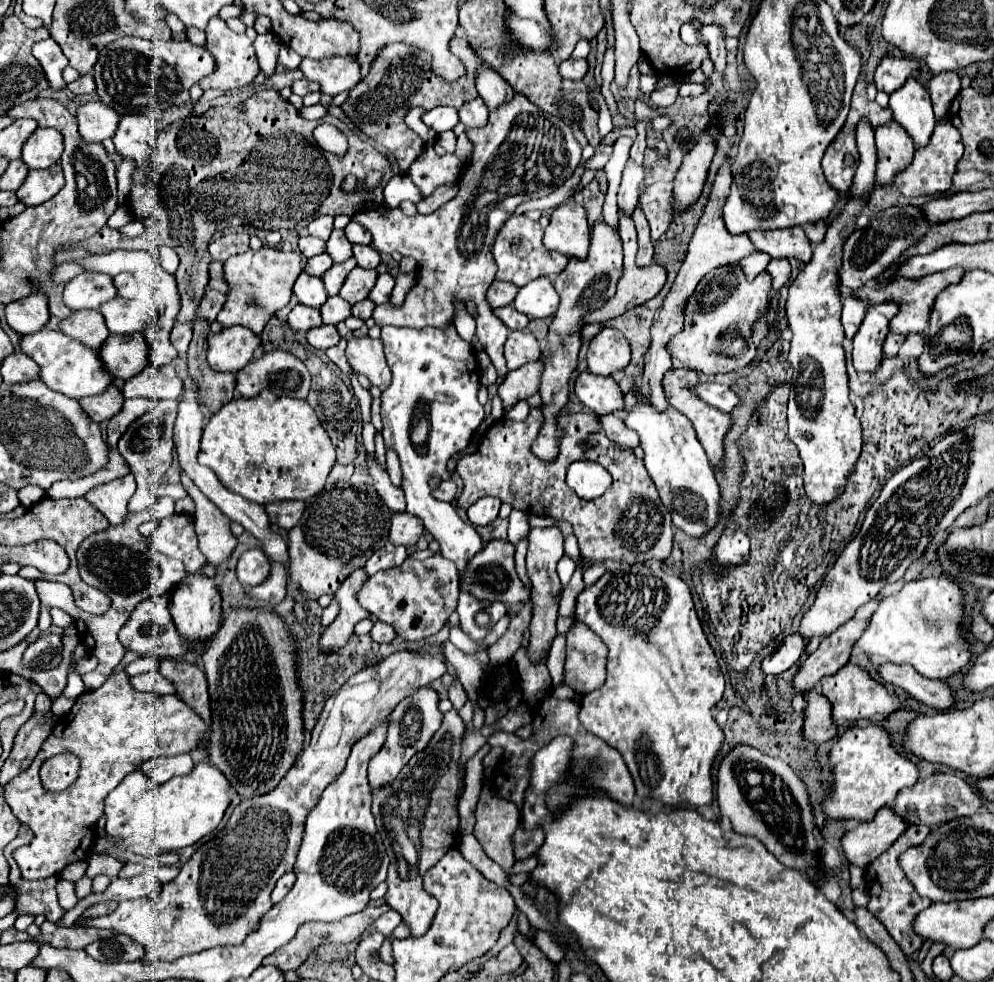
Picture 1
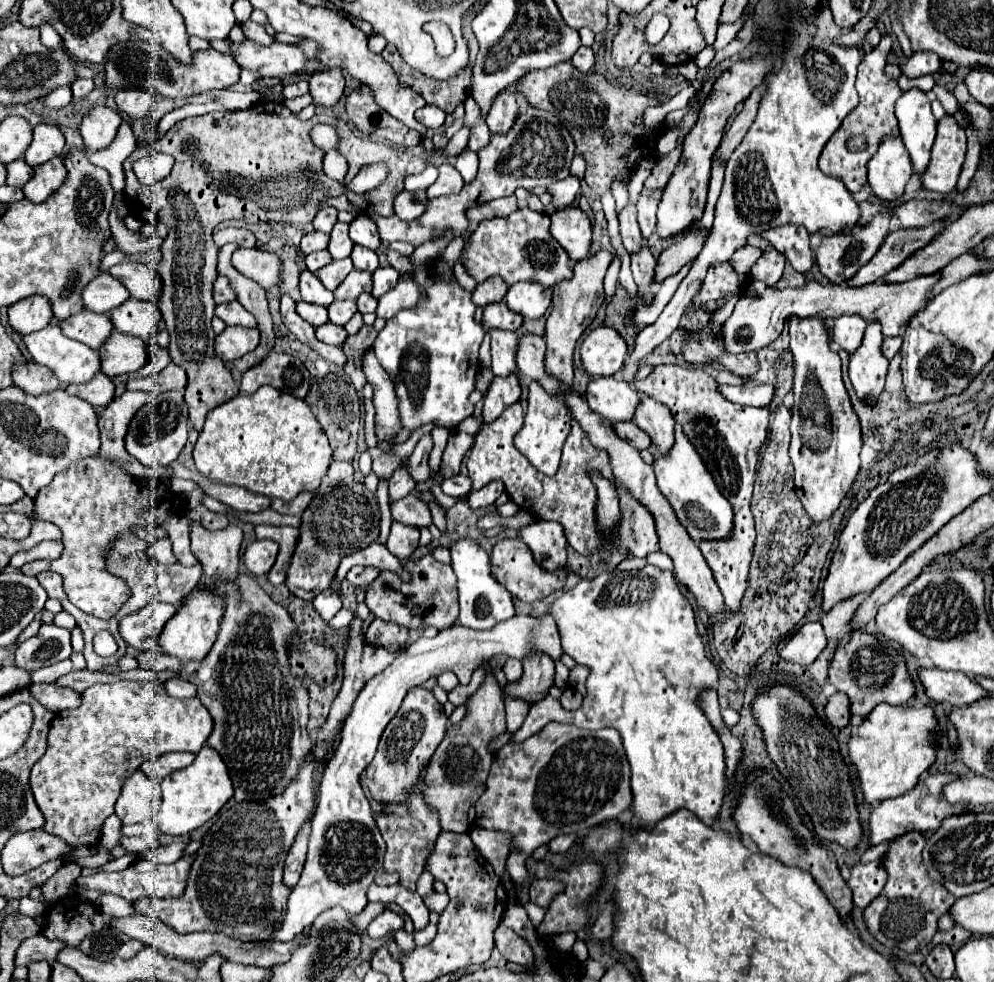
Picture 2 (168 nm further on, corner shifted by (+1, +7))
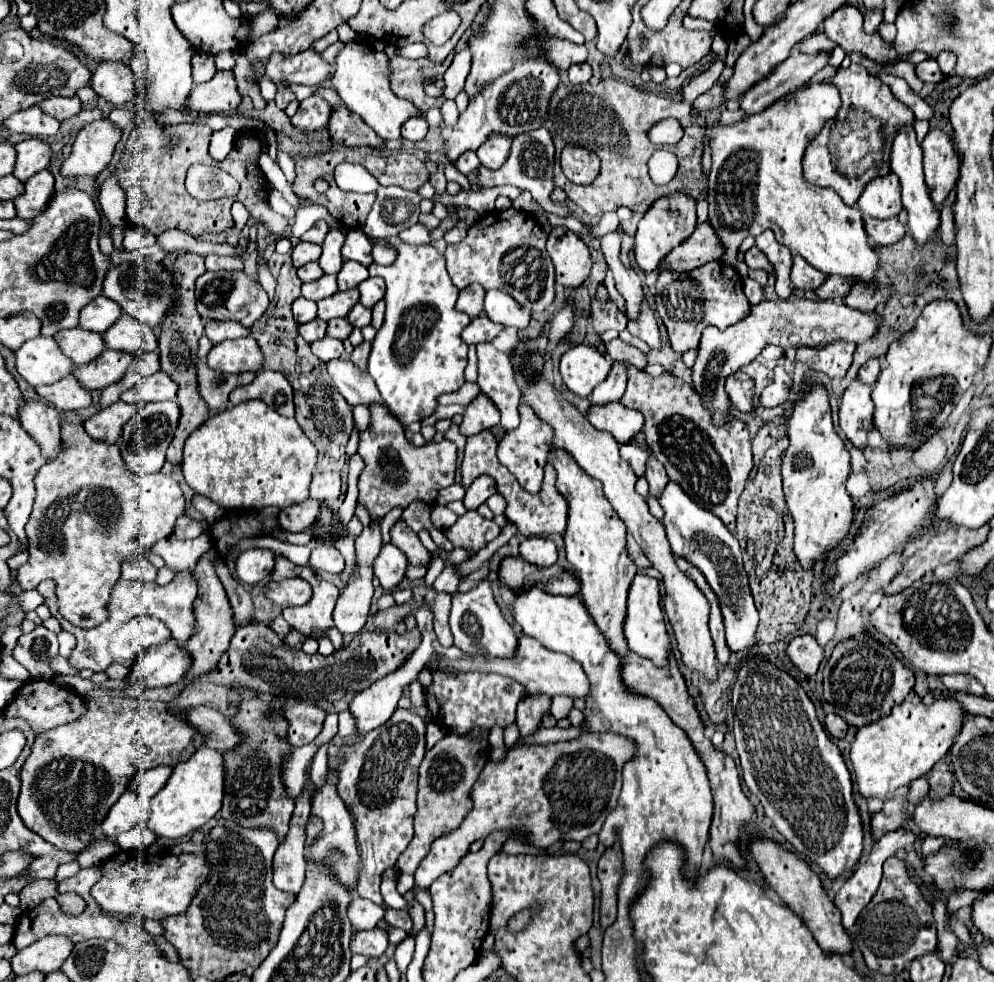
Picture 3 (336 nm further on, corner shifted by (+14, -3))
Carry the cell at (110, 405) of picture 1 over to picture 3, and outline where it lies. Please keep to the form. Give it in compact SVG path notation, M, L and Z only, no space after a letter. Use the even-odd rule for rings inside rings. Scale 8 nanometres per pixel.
M68 375L66 379L60 379L54 385L36 387L34 391L58 411L76 411L82 407L90 407L92 403L90 393L76 381L74 375Z

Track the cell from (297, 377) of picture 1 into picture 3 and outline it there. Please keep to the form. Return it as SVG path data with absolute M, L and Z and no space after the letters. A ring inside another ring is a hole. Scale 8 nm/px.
M260 371L250 385L238 387L230 393L230 401L234 405L260 399L270 409L278 411L284 417L294 417L294 403L292 403L292 385L288 379L278 371Z

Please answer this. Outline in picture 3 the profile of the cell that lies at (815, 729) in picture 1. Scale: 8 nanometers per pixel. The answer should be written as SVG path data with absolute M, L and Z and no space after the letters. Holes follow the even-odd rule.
M830 713L830 715L826 715L826 729L834 739L844 739L848 725L842 721L842 717Z

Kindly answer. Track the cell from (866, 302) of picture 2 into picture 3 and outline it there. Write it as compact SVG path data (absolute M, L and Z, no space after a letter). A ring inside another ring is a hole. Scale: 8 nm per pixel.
M792 297L788 301L762 301L752 307L750 315L724 331L718 327L706 327L702 333L700 349L698 349L698 359L692 367L692 387L702 395L704 407L712 415L712 423L718 427L726 419L730 419L730 399L724 391L724 381L728 375L738 371L742 365L748 365L754 361L760 351L766 347L766 343L780 345L784 349L798 349L802 345L806 347L815 347L812 341L812 329L822 329L826 333L824 343L834 343L834 341L852 341L852 343L862 343L870 339L876 329L878 329L878 315L874 313L862 313L858 309L850 309L844 303L838 301L810 301L804 297Z

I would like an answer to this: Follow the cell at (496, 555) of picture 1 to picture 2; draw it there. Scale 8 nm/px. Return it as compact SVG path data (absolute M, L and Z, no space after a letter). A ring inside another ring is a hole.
M501 539L495 543L495 547L491 551L491 577L495 577L495 581L499 581L513 597L519 597L525 603L545 599L549 593L561 589L565 585L565 573L567 573L567 569L557 571L557 573L543 571L533 561L529 547L521 539Z

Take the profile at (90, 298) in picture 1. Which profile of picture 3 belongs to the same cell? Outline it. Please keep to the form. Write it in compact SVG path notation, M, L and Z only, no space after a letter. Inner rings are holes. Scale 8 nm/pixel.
M98 295L80 311L80 327L102 335L114 325L114 321L120 315L122 315L122 309L114 301L106 299L104 295Z

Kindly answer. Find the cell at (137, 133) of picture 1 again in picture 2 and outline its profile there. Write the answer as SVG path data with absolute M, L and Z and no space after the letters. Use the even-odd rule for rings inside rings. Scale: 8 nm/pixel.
M119 91L115 95L115 103L119 111L123 111L129 121L143 121L147 119L151 107L153 107L153 97L147 91Z

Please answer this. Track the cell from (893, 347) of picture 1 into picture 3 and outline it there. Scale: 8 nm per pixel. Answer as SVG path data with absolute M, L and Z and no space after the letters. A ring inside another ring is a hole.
M870 359L866 365L862 365L862 369L858 371L858 377L862 383L866 385L874 385L880 373L880 359Z

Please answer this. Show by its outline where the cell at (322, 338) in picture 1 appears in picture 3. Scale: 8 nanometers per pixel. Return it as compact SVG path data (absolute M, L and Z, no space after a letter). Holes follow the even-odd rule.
M324 337L320 341L314 341L312 345L312 353L322 359L322 361L332 361L332 359L340 359L344 353L344 345L340 339L332 339L332 337Z

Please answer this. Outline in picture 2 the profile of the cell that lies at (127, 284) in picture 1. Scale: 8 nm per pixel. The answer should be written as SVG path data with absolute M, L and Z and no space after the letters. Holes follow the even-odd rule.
M123 261L119 265L113 265L109 269L109 273L119 279L127 291L131 293L131 297L135 299L143 299L143 301L155 301L159 291L161 291L161 279L157 275L157 281L149 275L147 267L143 263L131 263L131 261Z

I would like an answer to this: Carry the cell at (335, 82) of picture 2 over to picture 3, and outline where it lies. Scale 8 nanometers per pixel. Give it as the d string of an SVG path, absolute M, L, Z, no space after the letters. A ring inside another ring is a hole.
M314 95L300 103L296 115L292 117L292 125L302 133L312 133L328 125L330 113L332 113L332 107L322 97Z

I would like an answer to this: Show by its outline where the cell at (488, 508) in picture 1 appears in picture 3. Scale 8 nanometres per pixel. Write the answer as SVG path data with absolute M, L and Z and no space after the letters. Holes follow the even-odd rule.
M480 475L468 489L466 489L466 497L464 497L464 505L468 509L476 509L482 503L486 503L488 497L492 497L496 493L496 483L492 477L488 475Z

